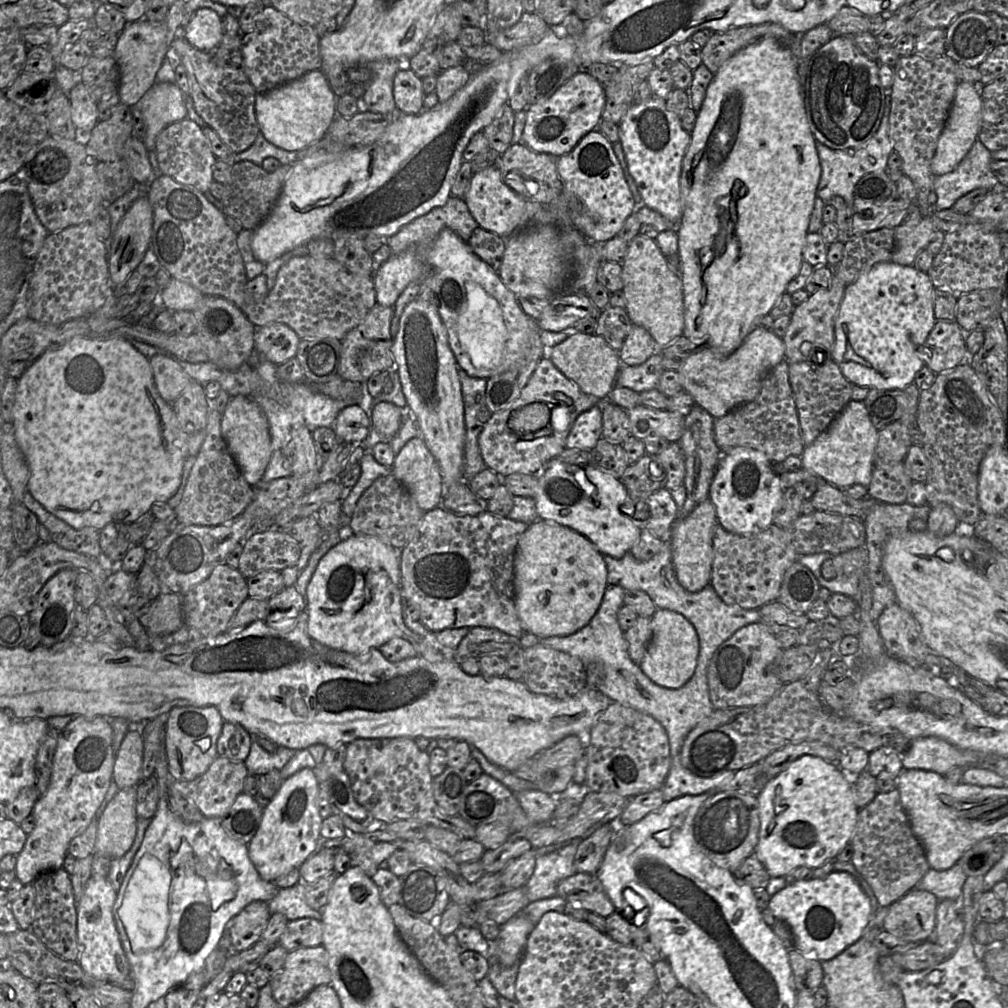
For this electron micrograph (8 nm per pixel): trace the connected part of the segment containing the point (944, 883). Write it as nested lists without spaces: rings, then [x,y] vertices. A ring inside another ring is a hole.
[[[955,864],[944,871],[930,868],[913,889],[932,893],[939,901],[955,900],[961,897],[967,875],[960,864]]]

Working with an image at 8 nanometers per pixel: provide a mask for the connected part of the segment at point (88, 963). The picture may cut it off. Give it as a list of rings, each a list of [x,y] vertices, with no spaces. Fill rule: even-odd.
[[[91,876],[77,902],[78,963],[91,977],[109,983],[120,983],[130,978],[130,965],[113,915],[117,893],[108,877]]]

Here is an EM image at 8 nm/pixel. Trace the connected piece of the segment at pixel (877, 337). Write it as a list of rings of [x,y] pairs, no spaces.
[[[888,261],[863,271],[853,283],[846,286],[834,322],[832,358],[843,376],[852,385],[878,390],[899,390],[913,384],[915,375],[925,366],[918,356],[918,348],[924,345],[937,322],[934,301],[935,287],[928,273],[913,265],[904,266]]]

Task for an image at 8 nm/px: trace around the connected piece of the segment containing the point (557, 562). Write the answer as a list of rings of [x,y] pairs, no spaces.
[[[537,519],[520,536],[514,558],[515,606],[525,633],[539,638],[569,636],[585,627],[597,612],[607,587],[603,554],[584,535],[554,521]]]

